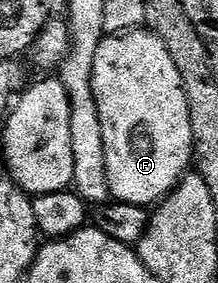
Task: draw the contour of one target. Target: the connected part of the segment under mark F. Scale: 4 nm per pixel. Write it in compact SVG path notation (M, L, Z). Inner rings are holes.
M147 30L109 35L98 46L98 54L94 58L92 89L98 106L98 114L102 120L102 138L106 142L106 174L108 175L109 193L122 204L155 205L175 188L178 181L186 175L193 163L190 110L186 106L186 94L182 90L182 78L178 78L178 66L174 66L174 58L170 58L170 54L166 54L166 46L162 46L159 38Z

